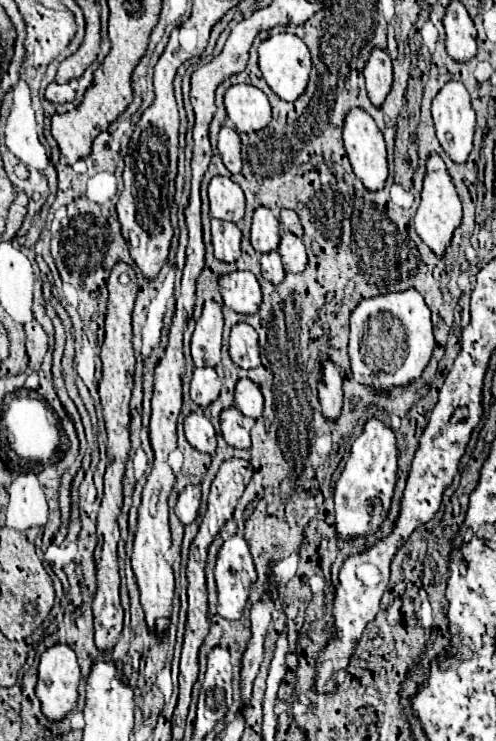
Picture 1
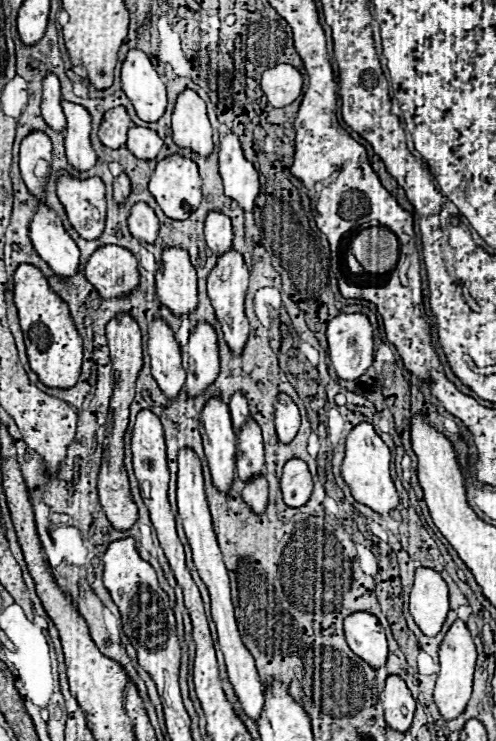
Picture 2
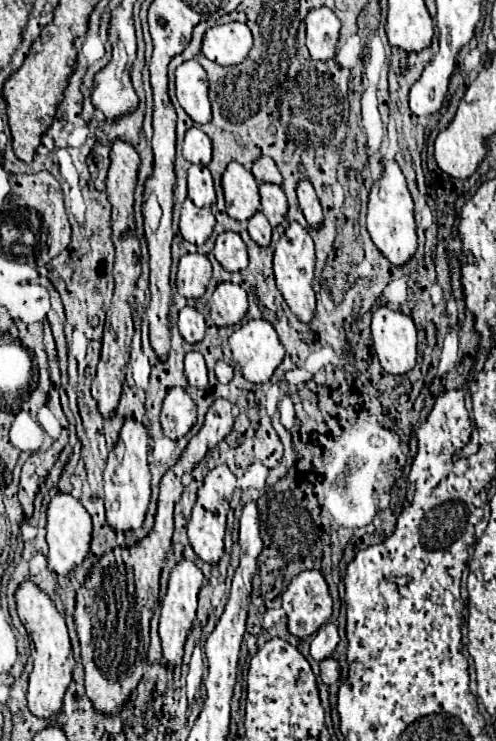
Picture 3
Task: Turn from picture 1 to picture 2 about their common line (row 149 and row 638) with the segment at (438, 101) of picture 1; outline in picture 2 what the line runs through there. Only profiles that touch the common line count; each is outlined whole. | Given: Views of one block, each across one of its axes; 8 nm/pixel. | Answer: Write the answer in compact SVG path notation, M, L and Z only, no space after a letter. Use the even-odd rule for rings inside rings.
M460 618L454 620L450 630L446 632L446 636L440 644L440 650L438 650L438 658L440 658L440 672L438 672L438 680L436 680L436 688L434 688L434 700L436 700L440 714L446 720L452 720L464 712L464 708L470 700L472 674L474 674L474 666L476 666L476 646L472 642L470 630L466 628L466 624Z

